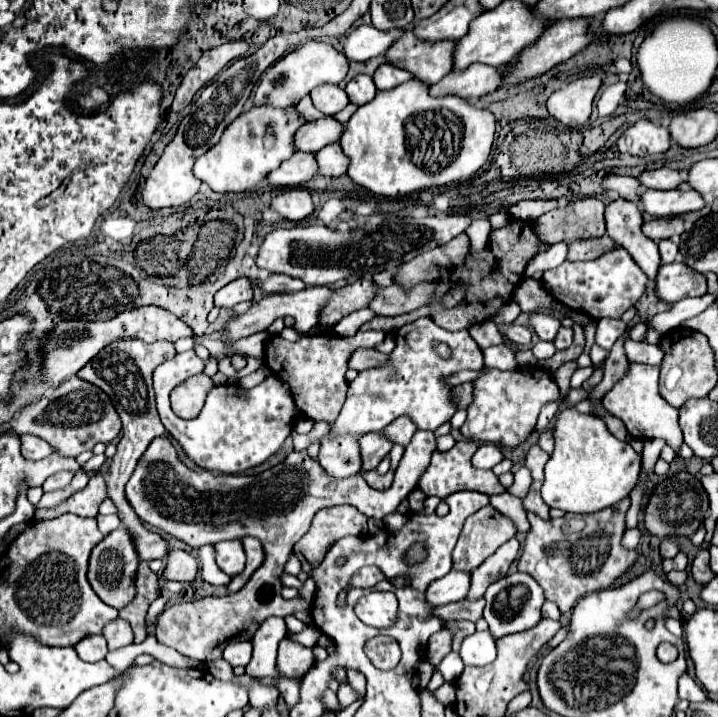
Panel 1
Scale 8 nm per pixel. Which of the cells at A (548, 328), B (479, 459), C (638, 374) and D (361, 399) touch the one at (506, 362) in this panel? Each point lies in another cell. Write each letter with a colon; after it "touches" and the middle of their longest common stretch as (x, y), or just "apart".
A: apart
B: apart
C: apart
D: touches (482, 356)

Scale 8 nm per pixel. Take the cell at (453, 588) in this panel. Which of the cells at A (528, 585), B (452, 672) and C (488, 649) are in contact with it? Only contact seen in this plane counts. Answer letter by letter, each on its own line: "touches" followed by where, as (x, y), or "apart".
A: apart
B: apart
C: apart

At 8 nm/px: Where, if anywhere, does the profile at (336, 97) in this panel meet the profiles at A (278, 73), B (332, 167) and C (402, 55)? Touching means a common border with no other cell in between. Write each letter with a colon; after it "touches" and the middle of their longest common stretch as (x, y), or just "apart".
A: touches (323, 83)
B: apart
C: apart

